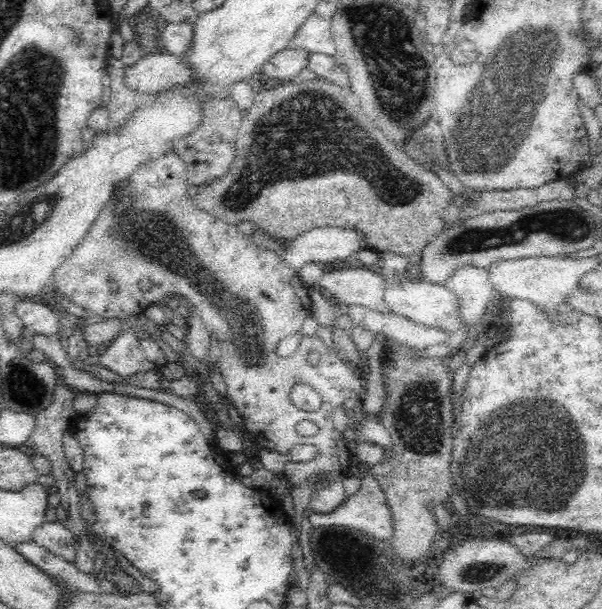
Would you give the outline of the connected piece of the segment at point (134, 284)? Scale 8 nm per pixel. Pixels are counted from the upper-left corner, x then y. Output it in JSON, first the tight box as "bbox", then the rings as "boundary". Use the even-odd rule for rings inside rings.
{"bbox":[49,151,364,513],"boundary":[[[174,151],[164,153],[158,159],[140,163],[125,189],[125,193],[131,195],[131,206],[120,216],[116,212],[116,204],[109,201],[97,215],[90,231],[74,248],[72,255],[54,271],[49,286],[89,314],[103,319],[122,320],[146,313],[151,303],[160,303],[164,297],[170,295],[179,296],[183,303],[194,308],[206,330],[218,340],[221,357],[216,368],[222,373],[227,397],[237,408],[243,420],[242,425],[252,436],[253,442],[270,451],[277,451],[280,455],[288,455],[288,451],[295,445],[315,445],[318,454],[313,459],[294,462],[288,458],[282,473],[294,486],[312,483],[315,479],[323,480],[324,487],[313,490],[308,511],[332,513],[347,497],[342,480],[348,476],[352,456],[347,448],[347,441],[341,437],[342,433],[335,429],[332,411],[342,406],[346,399],[358,399],[364,393],[363,377],[334,350],[327,349],[320,353],[322,359],[318,361],[318,365],[311,366],[308,355],[318,347],[318,343],[314,343],[318,341],[316,336],[304,335],[302,345],[290,359],[276,355],[275,350],[280,340],[302,329],[303,322],[312,313],[308,285],[302,283],[297,272],[290,269],[276,252],[259,248],[250,237],[243,236],[236,225],[194,206],[192,198],[186,192],[188,184],[186,164]],[[110,285],[117,285],[118,290],[112,293]],[[296,384],[309,385],[320,394],[322,403],[316,411],[304,411],[292,403],[290,392]],[[300,421],[314,422],[320,430],[313,438],[302,437],[296,431]]]}

